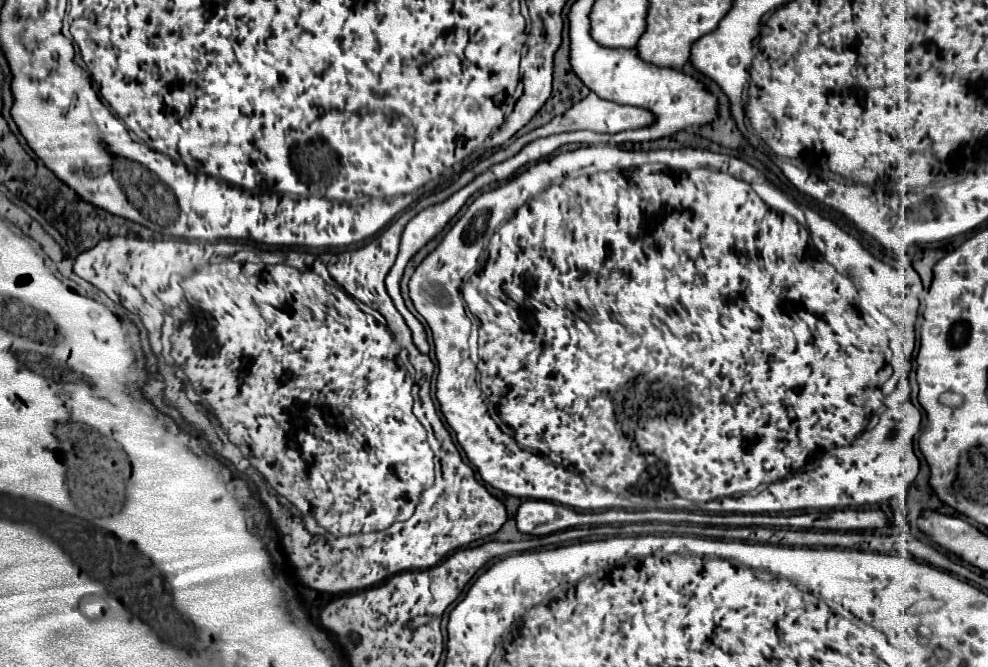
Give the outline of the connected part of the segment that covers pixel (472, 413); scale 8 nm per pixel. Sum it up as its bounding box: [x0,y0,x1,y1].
[408,145,920,513]

